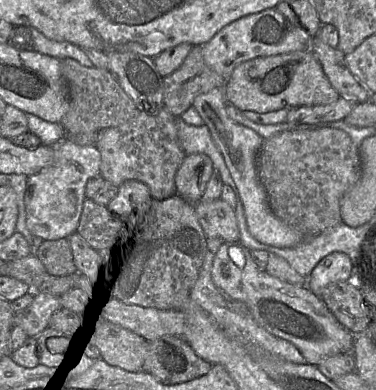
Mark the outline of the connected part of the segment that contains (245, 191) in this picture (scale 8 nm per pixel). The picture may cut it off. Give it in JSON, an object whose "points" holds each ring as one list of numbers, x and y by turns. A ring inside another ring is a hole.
{"points":[[215,88,207,93,199,94,192,105,208,127,212,140,222,154,239,190,248,230,256,240,266,245,278,248,297,246,306,236,291,228,273,214,269,206,267,192,257,174,257,155,264,139,250,128,233,121,226,112,227,104,224,88]]}

